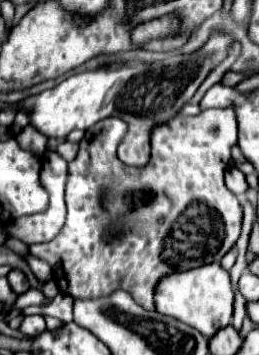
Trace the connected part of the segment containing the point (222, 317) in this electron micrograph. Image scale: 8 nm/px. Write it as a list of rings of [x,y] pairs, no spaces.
[[[220,263],[202,265],[190,271],[166,275],[156,287],[156,309],[162,315],[174,317],[194,329],[198,329],[204,337],[216,335],[220,327],[228,327],[234,313],[234,287],[228,271],[220,267]]]

